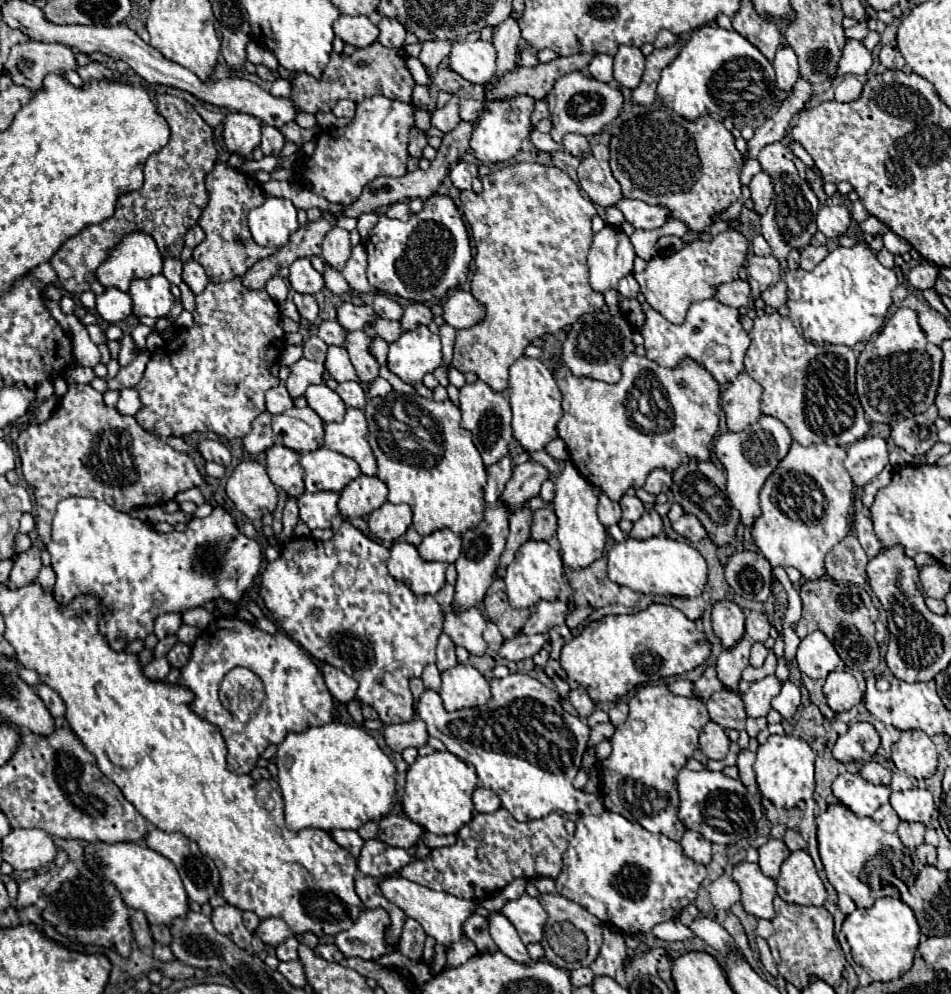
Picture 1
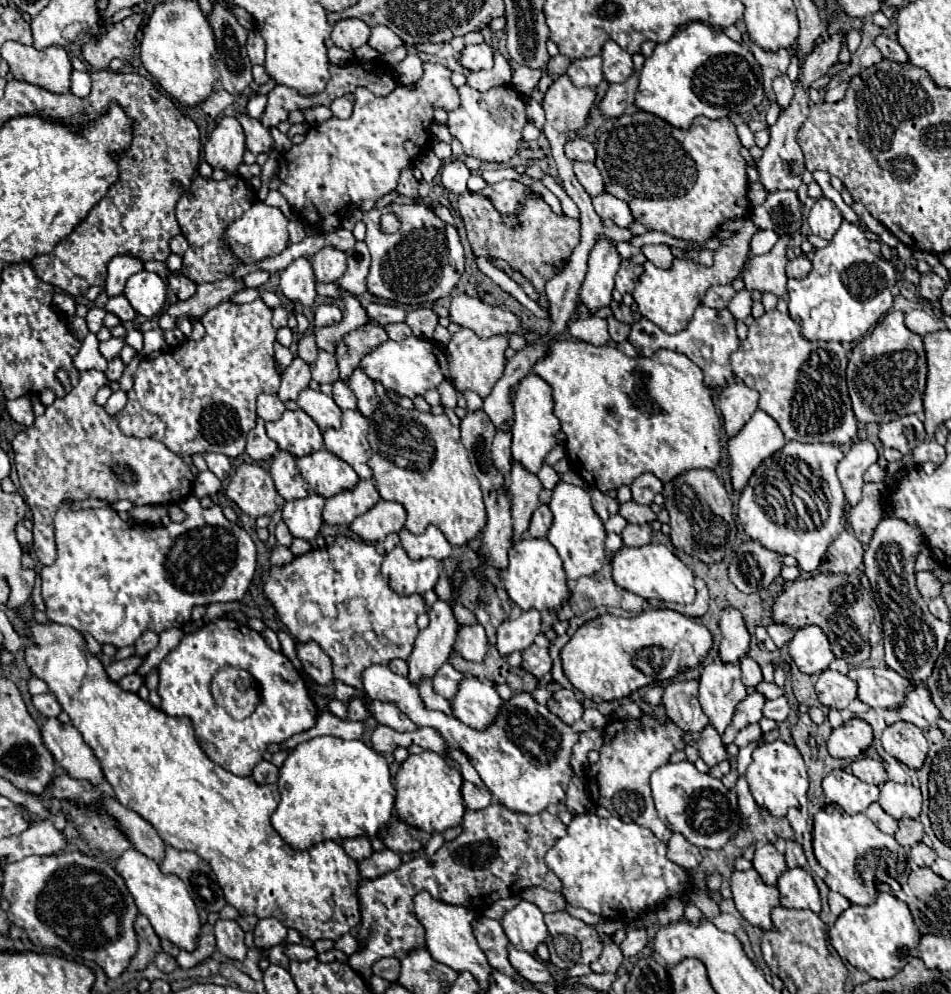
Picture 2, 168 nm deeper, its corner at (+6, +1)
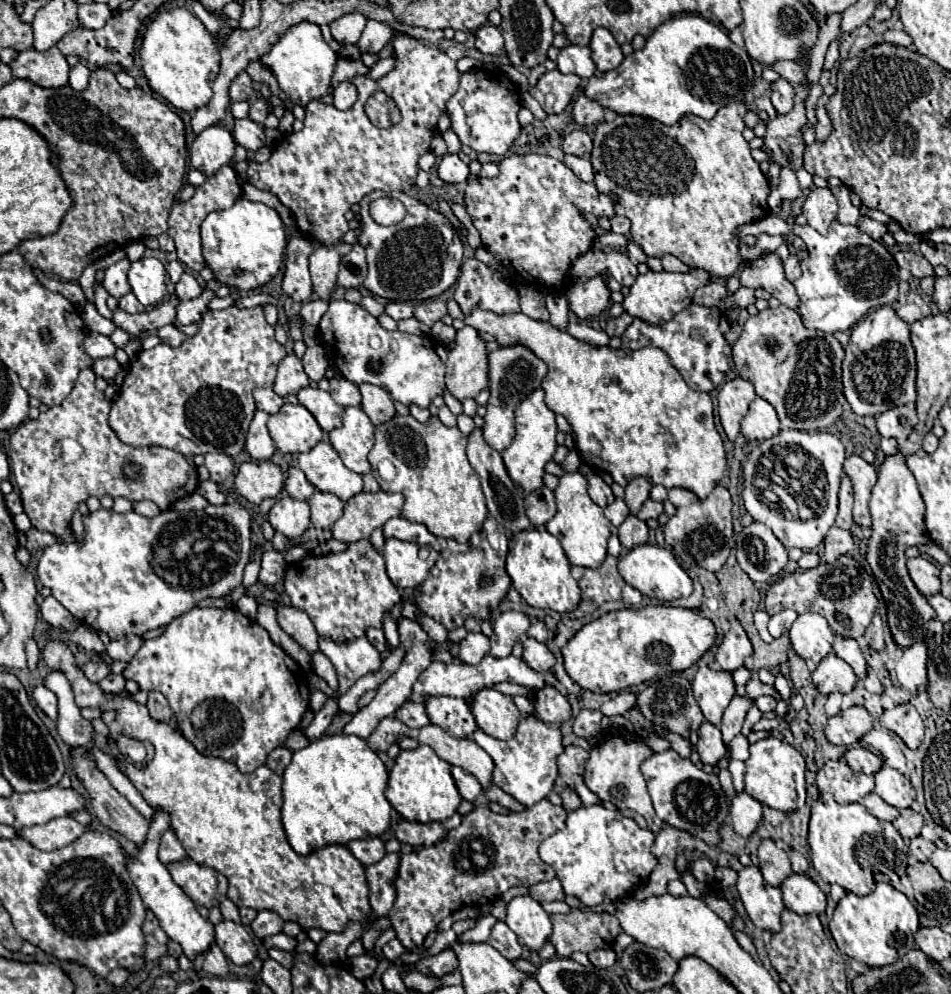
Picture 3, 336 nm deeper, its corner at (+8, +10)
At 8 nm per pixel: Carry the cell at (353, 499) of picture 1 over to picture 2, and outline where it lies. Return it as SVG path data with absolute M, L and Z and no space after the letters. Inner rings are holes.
M371 479L359 481L359 485L355 489L337 493L335 497L329 497L325 501L323 521L327 525L351 525L355 517L369 511L379 499L381 497Z

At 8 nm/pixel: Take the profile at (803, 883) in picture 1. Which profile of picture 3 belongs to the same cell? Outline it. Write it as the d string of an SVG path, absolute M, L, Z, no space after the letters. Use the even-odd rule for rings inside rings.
M791 874L785 878L781 892L785 906L797 914L821 914L825 910L825 894L805 874Z

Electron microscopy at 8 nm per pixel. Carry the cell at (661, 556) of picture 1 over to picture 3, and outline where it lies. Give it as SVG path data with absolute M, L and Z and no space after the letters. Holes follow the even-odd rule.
M639 544L619 556L619 574L627 584L637 588L641 594L653 596L657 600L675 600L689 596L693 592L693 580L679 566L673 552L653 544Z

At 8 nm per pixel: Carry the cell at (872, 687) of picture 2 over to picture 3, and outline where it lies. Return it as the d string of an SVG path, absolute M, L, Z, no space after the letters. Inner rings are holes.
M837 636L833 648L835 648L835 654L837 654L839 658L843 658L843 660L855 670L857 678L859 678L859 680L865 680L869 666L867 666L867 662L865 662L865 658L863 658L863 654L861 654L861 650L859 650L859 644L857 644L855 640L845 640L845 638Z

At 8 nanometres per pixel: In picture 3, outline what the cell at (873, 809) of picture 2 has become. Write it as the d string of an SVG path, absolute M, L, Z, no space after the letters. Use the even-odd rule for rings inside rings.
M867 794L863 800L861 800L861 804L875 816L875 818L879 818L879 820L889 820L889 822L893 822L895 818L897 818L897 808L893 808L893 806L889 806L887 802L883 802L877 794Z

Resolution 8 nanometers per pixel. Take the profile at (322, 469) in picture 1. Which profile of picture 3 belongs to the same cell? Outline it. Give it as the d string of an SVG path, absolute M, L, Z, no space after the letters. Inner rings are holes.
M321 440L309 452L301 452L297 462L307 480L321 492L331 492L341 500L349 500L363 490L361 476L343 464L327 440Z

